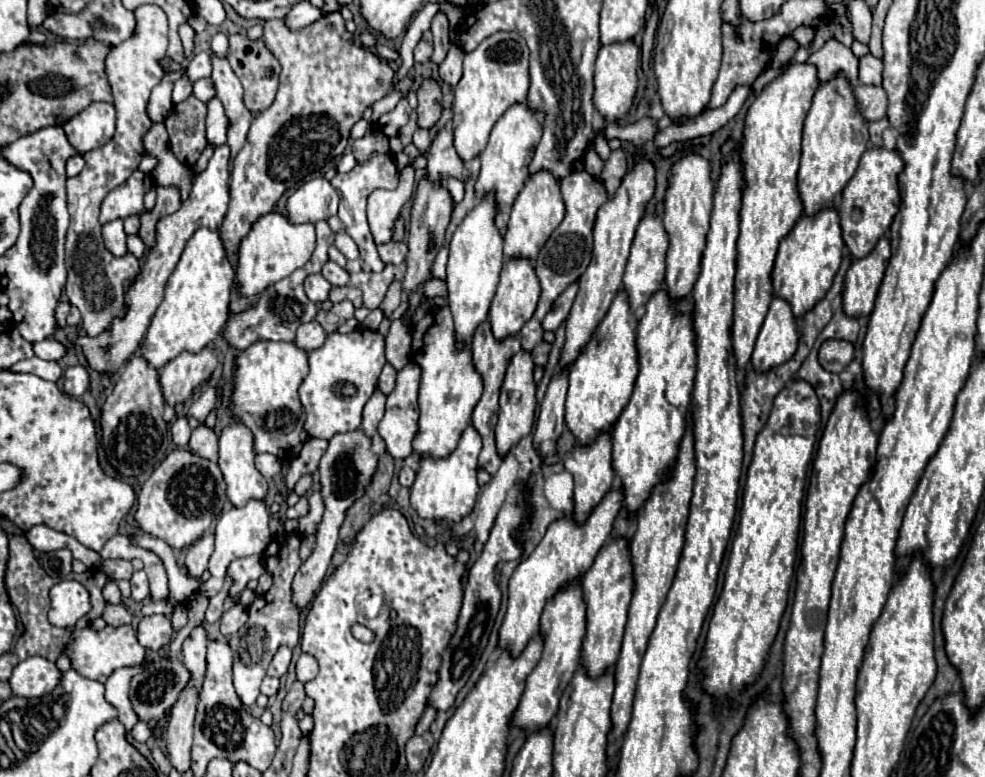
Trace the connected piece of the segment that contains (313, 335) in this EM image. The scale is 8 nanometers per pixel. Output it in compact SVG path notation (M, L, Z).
M310 321L310 323L302 325L302 327L298 327L298 333L296 333L296 341L294 343L300 349L304 349L304 351L314 351L314 349L318 349L318 347L324 345L326 337L328 335L326 335L324 327L318 321Z

